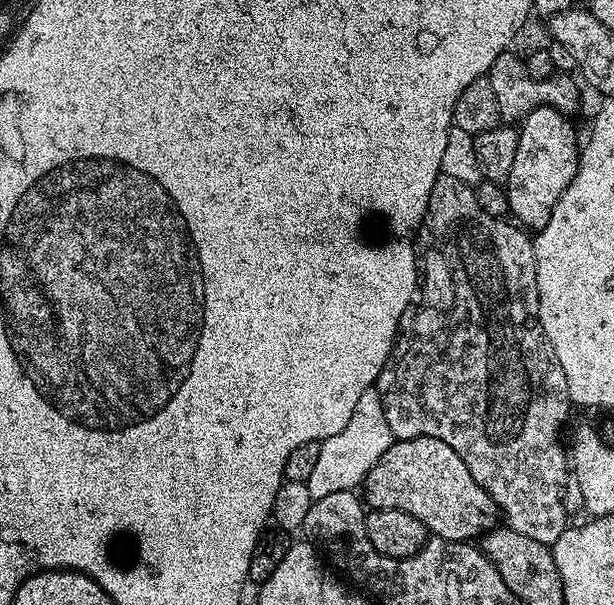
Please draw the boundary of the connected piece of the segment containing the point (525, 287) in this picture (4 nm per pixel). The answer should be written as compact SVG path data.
M441 173L436 184L432 184L432 196L428 200L426 215L418 230L416 254L420 259L420 293L412 309L402 320L398 336L394 339L394 350L390 354L390 359L384 364L376 383L384 408L384 420L388 420L388 428L394 433L395 439L432 436L436 440L444 440L444 444L451 446L456 456L460 456L460 460L468 464L468 472L472 472L476 484L480 484L480 488L484 488L484 492L492 496L505 525L540 544L553 547L554 542L560 540L560 532L564 532L568 525L568 519L566 519L568 454L567 451L566 454L562 451L562 446L558 443L558 433L561 432L562 425L570 418L572 403L564 368L560 368L550 342L546 339L546 333L538 322L536 256L531 235L525 229L515 225L513 221L488 216L488 212L480 208L473 186Z

